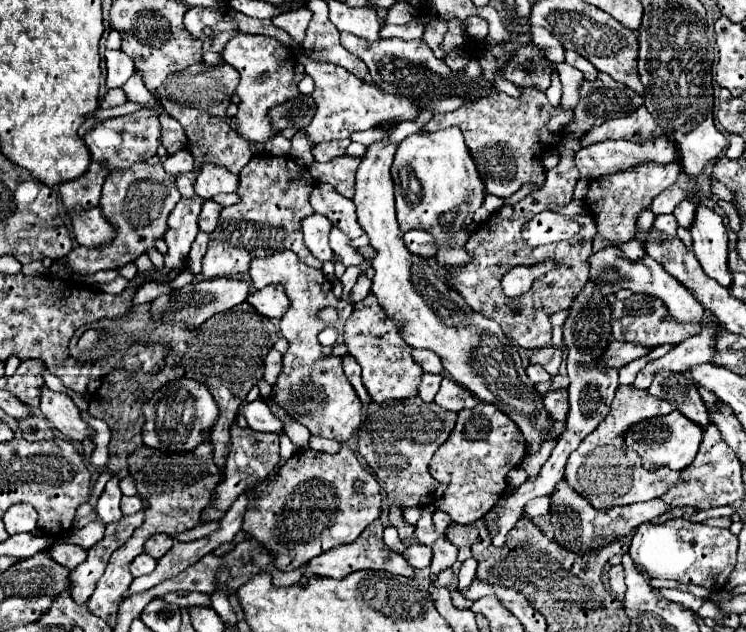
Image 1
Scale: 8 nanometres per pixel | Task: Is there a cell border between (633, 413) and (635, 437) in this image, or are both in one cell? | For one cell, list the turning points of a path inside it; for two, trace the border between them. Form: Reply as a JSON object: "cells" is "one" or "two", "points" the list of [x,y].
{"cells":"two","points":[[661,415],[657,418],[643,419],[636,426],[629,427],[629,430],[625,431],[625,445],[637,452],[637,455],[641,458],[641,464]]}

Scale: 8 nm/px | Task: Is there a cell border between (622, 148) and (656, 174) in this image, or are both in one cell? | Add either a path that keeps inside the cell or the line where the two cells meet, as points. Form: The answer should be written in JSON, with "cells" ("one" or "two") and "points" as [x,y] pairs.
{"cells":"two","points":[[590,182],[600,179],[602,176],[614,175],[618,172],[652,162],[661,165],[676,164],[681,167]]}

